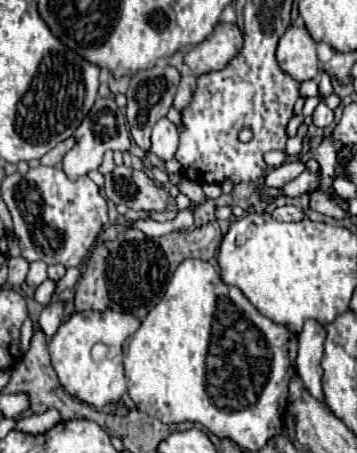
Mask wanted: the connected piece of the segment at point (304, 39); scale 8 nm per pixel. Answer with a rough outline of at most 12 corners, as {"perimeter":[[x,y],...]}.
{"perimeter":[[289,26],[277,62],[295,80],[319,74],[317,42]]}

